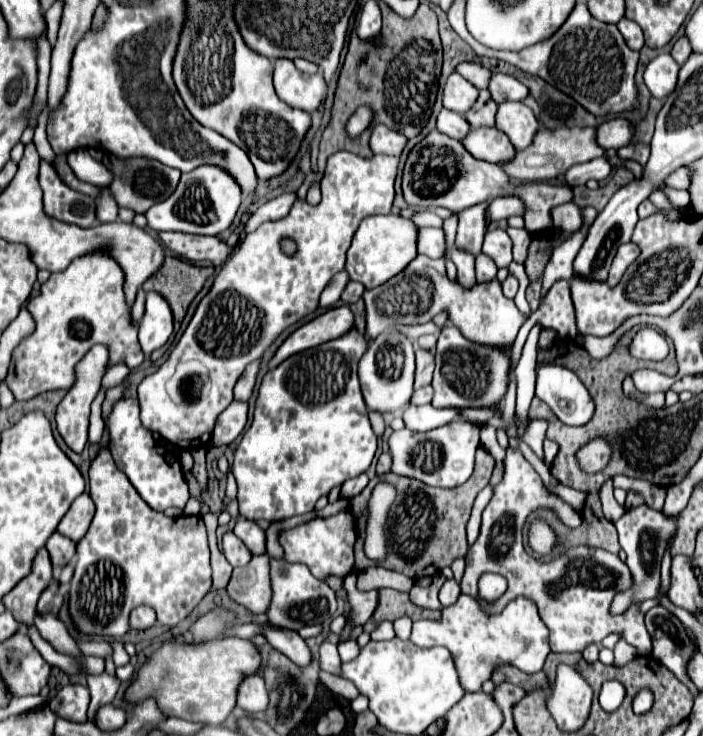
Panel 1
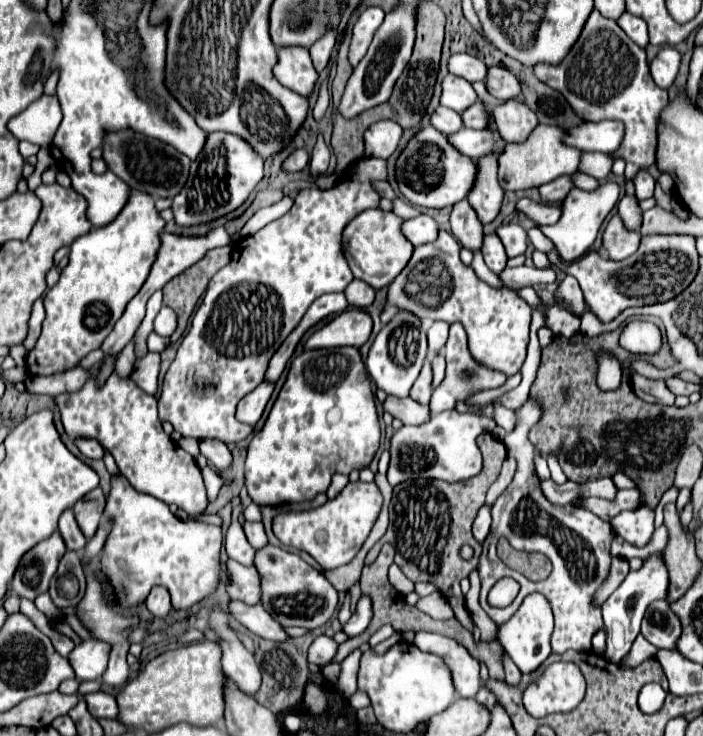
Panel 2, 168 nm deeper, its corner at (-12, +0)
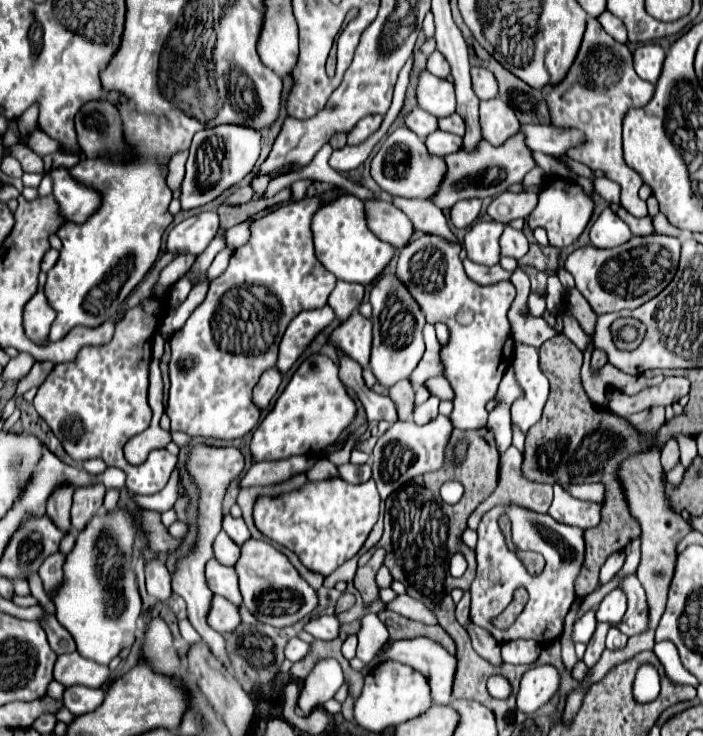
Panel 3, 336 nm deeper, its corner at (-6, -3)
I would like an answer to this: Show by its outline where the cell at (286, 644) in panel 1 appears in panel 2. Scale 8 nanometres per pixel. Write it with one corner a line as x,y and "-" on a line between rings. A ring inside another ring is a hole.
230,601
228,603
228,613
244,625
248,631
252,631
258,637
272,639
272,641
284,641
288,635
282,631
280,623
272,619
260,605
244,605
242,601

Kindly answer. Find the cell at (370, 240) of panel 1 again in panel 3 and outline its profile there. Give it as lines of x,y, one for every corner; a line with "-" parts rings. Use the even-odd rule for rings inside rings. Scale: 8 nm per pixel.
342,194
334,198
334,204
326,204
326,208
320,208
312,220
312,232
314,232
314,246
318,260
338,280
358,282
362,286
368,286
384,272
384,268
392,262
396,254
396,248
392,244
376,238
370,232
366,222
366,208
352,194

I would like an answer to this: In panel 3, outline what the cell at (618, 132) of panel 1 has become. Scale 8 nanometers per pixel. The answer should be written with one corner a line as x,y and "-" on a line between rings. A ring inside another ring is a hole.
528,124
528,126
522,126
520,130
526,134
526,144
530,144
532,150
538,150
556,158
566,156
570,148
578,148
586,144
586,136
574,128

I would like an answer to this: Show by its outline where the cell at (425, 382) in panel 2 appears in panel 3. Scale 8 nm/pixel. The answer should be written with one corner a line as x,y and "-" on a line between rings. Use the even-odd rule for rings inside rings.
402,380
390,388
390,398
398,406
398,418
400,420
410,420
414,412
414,386
410,380

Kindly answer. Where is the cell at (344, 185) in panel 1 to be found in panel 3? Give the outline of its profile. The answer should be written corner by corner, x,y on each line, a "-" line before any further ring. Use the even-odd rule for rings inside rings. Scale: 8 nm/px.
306,196
300,202
282,204
274,212
258,218
252,224
248,244
234,250
226,272
210,282
206,300
192,312
186,324
172,334
170,394
166,404
172,432
186,432
204,440
236,440
246,436
258,424
260,410
252,404
252,388
256,386
260,374
274,366
278,344
286,326
302,310
310,306
326,306
328,296
336,286
336,276
328,272
314,254
314,238
310,228
314,214
326,202
328,200
320,196

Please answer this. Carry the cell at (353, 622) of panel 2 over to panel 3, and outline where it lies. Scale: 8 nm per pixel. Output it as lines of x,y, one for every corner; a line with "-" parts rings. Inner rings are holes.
338,616
312,618
304,630
310,632
318,640
334,640
340,634
340,620
338,620

